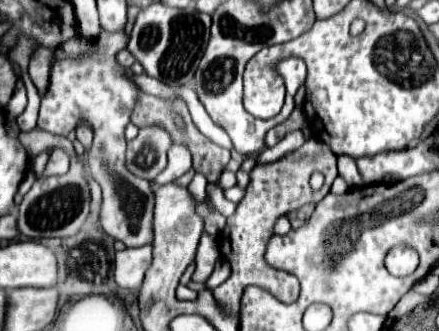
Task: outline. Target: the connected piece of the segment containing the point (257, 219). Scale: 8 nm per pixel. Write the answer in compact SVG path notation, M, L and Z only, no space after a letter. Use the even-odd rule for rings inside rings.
M308 139L300 149L288 153L286 157L282 157L282 159L278 159L274 163L256 165L250 171L250 183L246 187L246 193L240 199L234 215L228 217L226 227L218 235L220 253L232 267L230 277L212 291L214 297L216 297L218 307L224 313L234 315L238 311L240 293L248 285L256 285L256 287L266 289L268 293L272 293L282 303L294 303L296 301L296 297L298 297L298 281L296 281L296 277L286 273L286 271L272 269L264 261L264 249L266 249L268 239L272 235L274 221L280 215L286 215L286 213L290 213L290 211L294 211L294 209L298 209L298 207L302 207L306 203L322 201L326 197L326 193L330 191L332 181L336 177L338 177L336 155L332 153L332 149L326 143L322 143L318 139ZM314 171L320 171L324 175L324 185L320 189L310 187L310 175Z

